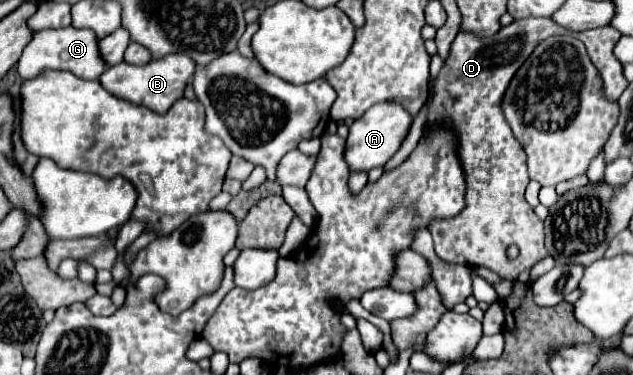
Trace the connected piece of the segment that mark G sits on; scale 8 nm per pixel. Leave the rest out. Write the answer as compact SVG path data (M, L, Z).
M45 29L37 31L33 35L33 41L23 49L23 55L19 59L19 75L23 79L35 79L45 69L53 71L71 71L81 79L99 79L105 71L105 61L99 53L99 39L91 29Z

